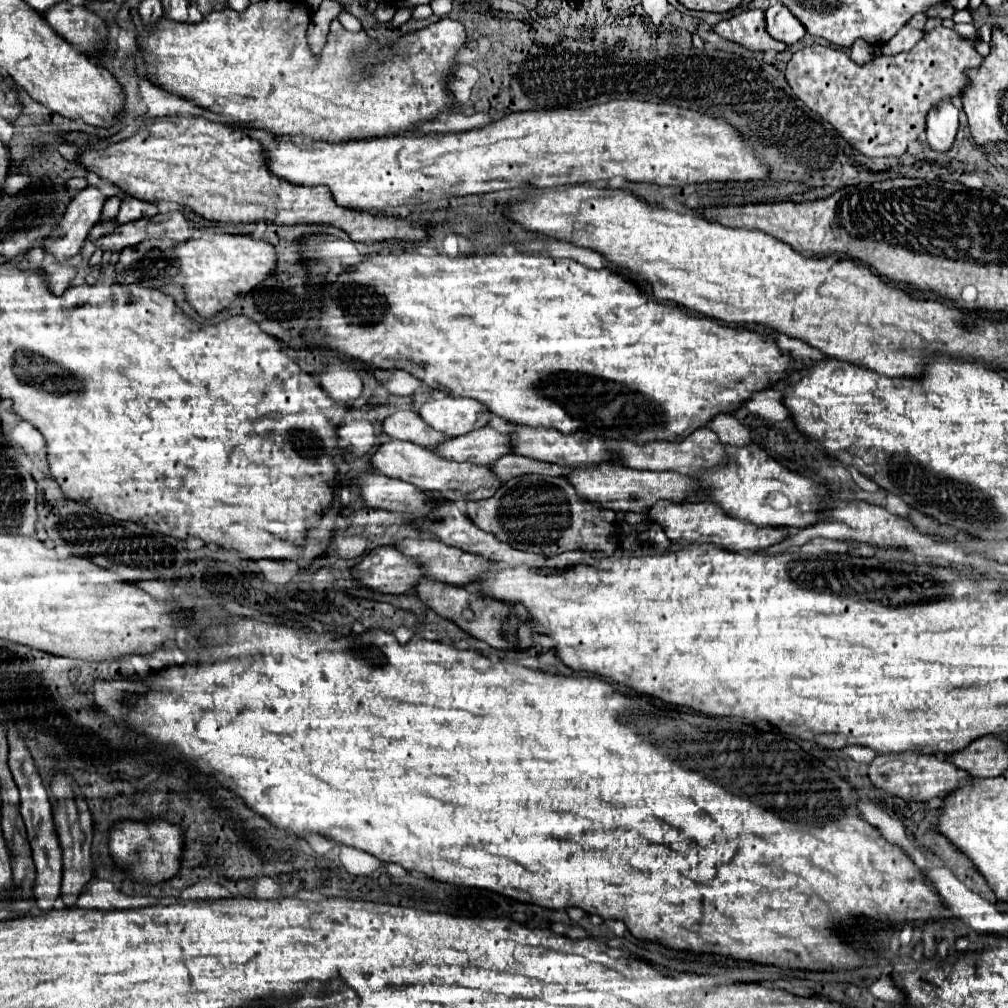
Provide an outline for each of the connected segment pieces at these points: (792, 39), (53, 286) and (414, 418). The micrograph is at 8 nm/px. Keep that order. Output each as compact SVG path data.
M774 3L772 7L768 7L766 31L774 39L778 39L786 45L796 43L798 39L802 39L806 35L806 29L802 27L802 23L798 23L798 19L794 19L794 15L790 15L790 11L782 3Z
M46 263L42 265L42 271L46 271L46 283L50 285L50 291L54 295L62 295L66 287L72 285L72 279L76 277L76 267L70 265L60 265L60 263Z
M398 411L396 415L388 417L384 421L384 433L394 439L410 441L426 449L434 449L438 443L444 443L446 439L450 439L440 431L426 427L426 423L422 423L422 417L416 411Z

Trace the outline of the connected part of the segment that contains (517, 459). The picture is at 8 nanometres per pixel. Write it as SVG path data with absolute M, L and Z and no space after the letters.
M506 455L502 457L496 465L492 465L492 471L502 479L508 481L512 477L518 475L528 475L528 473L538 473L538 475L550 475L550 477L566 477L566 471L570 471L568 467L560 467L560 465L552 465L552 463L544 463L544 461L536 461L530 457L522 457L522 455Z

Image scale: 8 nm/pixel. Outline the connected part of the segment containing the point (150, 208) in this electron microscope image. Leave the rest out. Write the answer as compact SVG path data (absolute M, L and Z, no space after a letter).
M126 197L126 199L122 199L122 207L116 215L116 221L118 223L130 223L130 221L138 221L142 217L154 217L156 213L158 213L156 205L134 199L134 197Z

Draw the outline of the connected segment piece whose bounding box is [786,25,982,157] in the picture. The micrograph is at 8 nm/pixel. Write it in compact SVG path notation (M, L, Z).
M936 27L924 31L924 37L906 53L880 55L866 65L856 65L844 49L832 49L824 45L802 47L796 51L786 67L786 79L792 91L802 99L812 111L820 113L854 149L868 157L900 157L906 153L908 141L918 139L926 127L926 113L938 105L942 99L960 97L964 85L968 83L964 69L978 67L982 57L976 53L974 43L962 39L954 29Z

